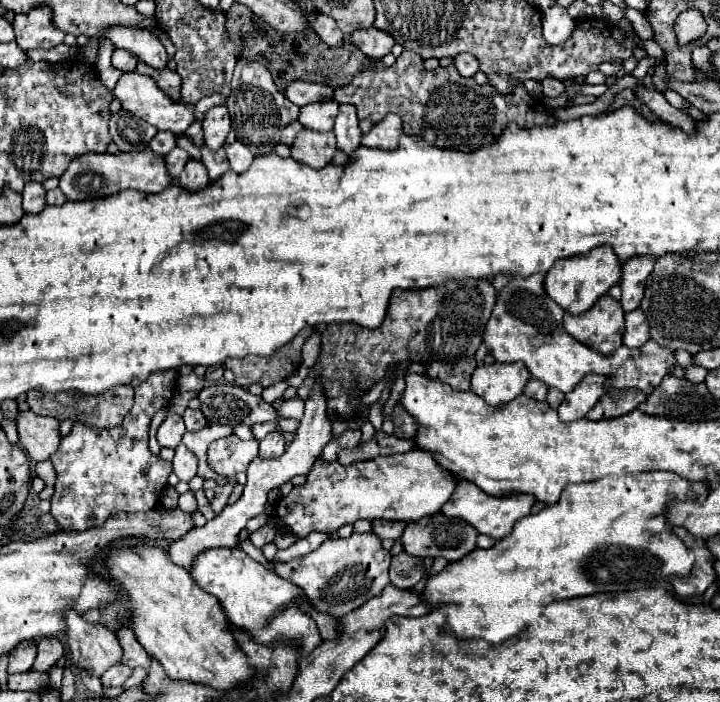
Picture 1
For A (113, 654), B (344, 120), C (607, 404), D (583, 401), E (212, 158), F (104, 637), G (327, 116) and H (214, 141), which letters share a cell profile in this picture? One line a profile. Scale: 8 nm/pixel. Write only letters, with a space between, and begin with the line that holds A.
A F
B
C
D
E
G
H

